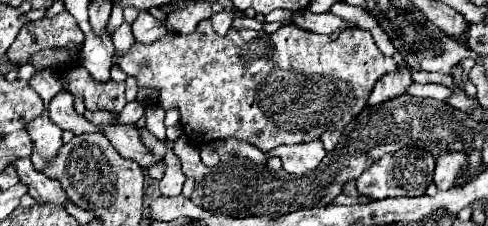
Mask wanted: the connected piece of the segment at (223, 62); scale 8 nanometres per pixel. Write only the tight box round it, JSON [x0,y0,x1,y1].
[113,21,397,151]

